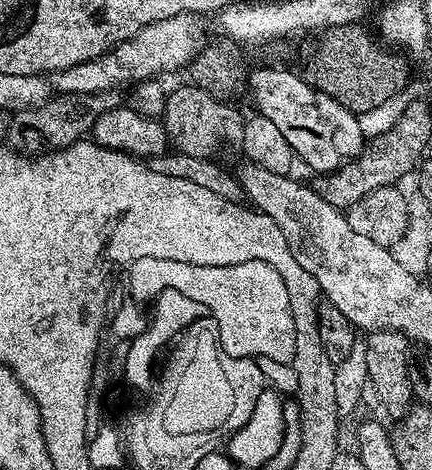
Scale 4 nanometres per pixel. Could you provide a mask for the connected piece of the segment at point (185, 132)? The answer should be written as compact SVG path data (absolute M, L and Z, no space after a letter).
M186 85L187 87L179 87L176 91L172 90L167 97L167 104L161 116L163 128L167 131L167 138L170 146L175 151L180 151L186 155L193 157L203 157L205 159L214 160L217 155L221 154L226 147L242 148L243 145L243 125L244 116L239 116L239 111L230 102L220 98L215 98L205 89L201 89L194 85Z

